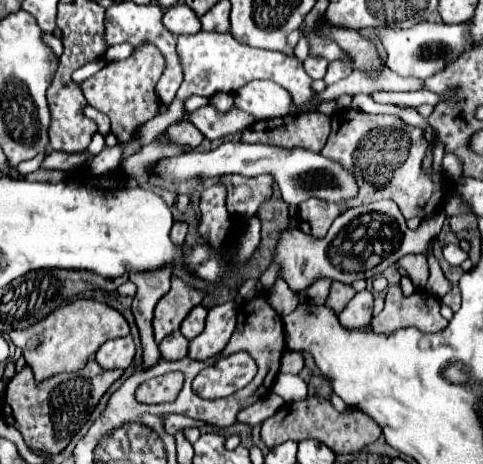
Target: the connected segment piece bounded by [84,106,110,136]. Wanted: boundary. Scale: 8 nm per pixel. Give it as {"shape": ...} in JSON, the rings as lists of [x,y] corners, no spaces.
{"shape":[[[86,106],[84,114],[98,124],[98,132],[100,132],[102,136],[106,136],[106,134],[110,132],[110,120],[108,120],[106,114],[102,114],[100,110],[96,110],[96,108],[92,108],[92,106]]]}

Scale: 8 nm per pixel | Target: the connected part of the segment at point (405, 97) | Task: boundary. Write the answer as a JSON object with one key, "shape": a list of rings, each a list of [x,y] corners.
{"shape":[[[418,90],[418,92],[376,92],[370,94],[374,100],[382,104],[396,104],[405,106],[422,106],[422,104],[432,104],[436,106],[442,96],[434,94],[430,90]]]}

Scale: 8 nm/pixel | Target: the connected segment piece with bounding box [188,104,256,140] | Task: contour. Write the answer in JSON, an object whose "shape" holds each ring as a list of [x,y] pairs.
{"shape":[[[212,104],[204,106],[202,110],[196,110],[188,114],[188,120],[208,138],[218,140],[228,134],[236,134],[246,130],[252,122],[256,122],[248,112],[242,112],[238,108],[230,108],[226,112],[220,112]]]}

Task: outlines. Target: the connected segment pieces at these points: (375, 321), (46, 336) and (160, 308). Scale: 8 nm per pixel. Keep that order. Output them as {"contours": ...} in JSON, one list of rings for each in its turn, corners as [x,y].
{"contours":[[[[394,284],[388,288],[386,294],[386,306],[384,310],[372,318],[372,330],[374,332],[384,332],[390,334],[392,330],[404,328],[404,326],[414,326],[422,332],[440,332],[446,328],[446,320],[440,316],[440,302],[432,292],[412,292],[410,296],[404,296],[400,284]]],[[[74,300],[66,306],[56,308],[40,324],[34,324],[26,330],[12,330],[10,338],[16,346],[22,348],[26,364],[34,372],[36,384],[40,384],[56,374],[82,370],[106,340],[128,334],[128,322],[114,308],[96,300]]],[[[174,278],[172,288],[166,296],[160,298],[154,310],[154,338],[156,342],[162,342],[164,336],[176,332],[180,328],[180,322],[188,316],[188,312],[202,302],[204,294],[198,290],[192,290],[184,280]]]]}

